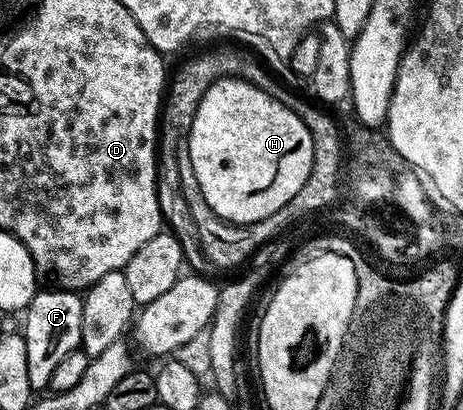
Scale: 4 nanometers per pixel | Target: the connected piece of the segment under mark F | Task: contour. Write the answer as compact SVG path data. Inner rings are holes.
M39 290L24 312L24 318L26 318L24 334L28 349L28 381L35 393L45 392L49 388L56 365L60 365L62 358L68 357L68 353L79 350L82 345L80 337L82 295L77 291L53 290Z

